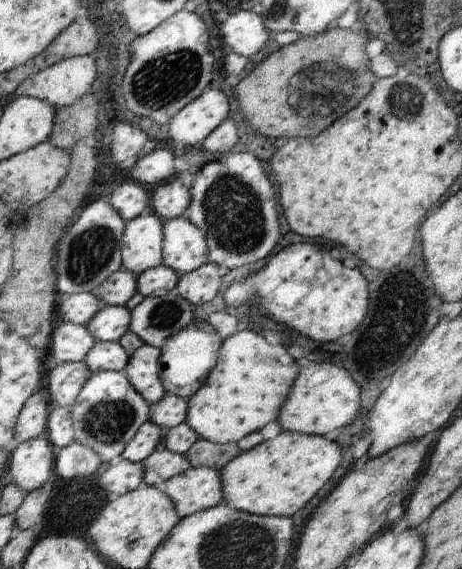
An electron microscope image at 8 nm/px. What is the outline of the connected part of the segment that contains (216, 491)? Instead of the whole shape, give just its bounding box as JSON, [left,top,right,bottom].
[157,467,223,519]

